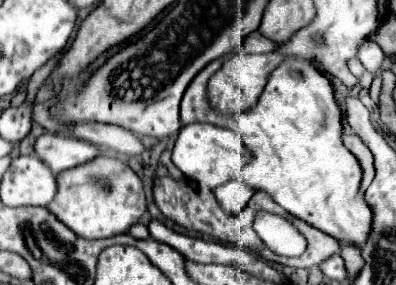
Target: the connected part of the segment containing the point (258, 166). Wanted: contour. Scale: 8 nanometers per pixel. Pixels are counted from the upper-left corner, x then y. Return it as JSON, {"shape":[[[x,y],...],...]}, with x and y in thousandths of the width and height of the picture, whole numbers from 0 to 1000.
{"shape":[[[566,196],[556,211],[530,218],[475,302],[475,323],[465,323],[455,407],[460,435],[485,428],[520,428],[556,449],[581,449],[601,470],[601,484],[621,505],[621,519],[641,540],[641,561],[626,568],[626,582],[606,604],[606,632],[626,646],[641,667],[672,674],[702,723],[712,723],[727,751],[768,772],[773,786],[813,807],[828,828],[843,828],[859,842],[859,856],[884,863],[919,863],[919,842],[929,842],[929,814],[939,800],[939,730],[919,702],[914,646],[914,589],[894,540],[884,540],[864,505],[864,393],[843,351],[843,316],[828,274],[818,274],[803,239],[763,204],[722,204],[677,274],[672,316],[662,323],[646,379],[636,379],[616,407],[561,407],[545,386],[530,379],[520,351],[520,295],[525,274],[571,218],[581,196]]]}

